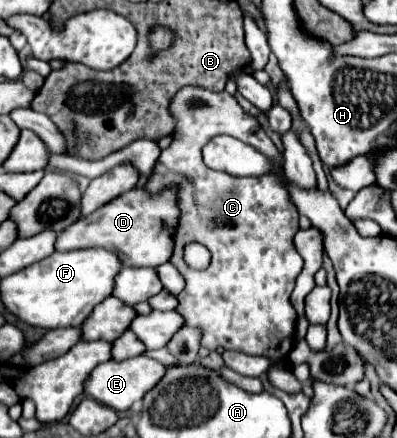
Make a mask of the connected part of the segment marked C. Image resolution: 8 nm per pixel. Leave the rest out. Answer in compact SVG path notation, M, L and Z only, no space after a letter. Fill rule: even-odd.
M184 87L178 91L178 97L172 99L170 105L172 115L176 117L176 129L174 129L174 141L168 149L162 151L152 179L146 183L146 189L156 193L164 189L166 185L180 185L180 225L176 233L176 247L172 255L172 263L180 269L180 273L186 279L184 291L178 295L178 313L184 315L186 325L200 327L204 331L202 335L202 347L214 351L218 347L222 349L236 349L250 355L268 357L272 361L272 367L268 371L268 381L286 393L298 393L302 389L300 381L294 377L290 367L290 351L294 349L294 337L296 337L296 311L290 303L290 293L294 289L294 279L298 277L298 271L302 271L302 257L294 247L294 235L298 231L298 211L294 203L290 203L290 197L286 195L286 189L280 185L280 181L274 175L264 177L234 177L222 171L214 171L204 165L202 161L202 147L210 141L214 135L232 135L246 143L252 143L254 147L274 147L270 137L262 131L260 123L248 115L238 101L222 93L212 93L202 87ZM188 243L200 243L208 247L212 261L206 269L198 271L186 265L184 261L184 247Z

